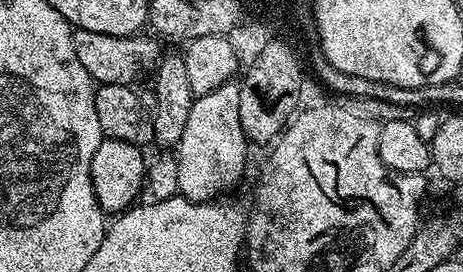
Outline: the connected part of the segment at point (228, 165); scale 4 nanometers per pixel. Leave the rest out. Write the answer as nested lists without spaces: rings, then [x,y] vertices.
[[[236,81],[224,82],[215,92],[194,97],[187,126],[175,145],[180,197],[193,202],[211,202],[228,195],[225,193],[245,174],[249,149],[251,143],[245,137],[243,124],[239,124],[239,85]]]

